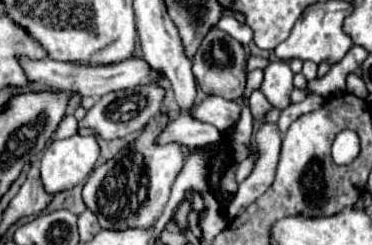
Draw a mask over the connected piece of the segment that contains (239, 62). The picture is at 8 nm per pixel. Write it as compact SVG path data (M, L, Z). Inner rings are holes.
M213 26L205 36L199 46L199 50L193 56L193 74L197 80L197 86L205 94L217 94L227 100L237 100L243 96L245 90L245 80L247 80L247 54L245 46L241 42L235 42L229 34L223 34L219 26Z

